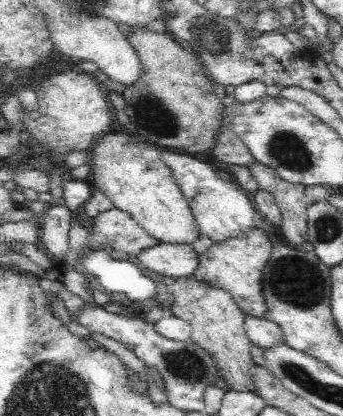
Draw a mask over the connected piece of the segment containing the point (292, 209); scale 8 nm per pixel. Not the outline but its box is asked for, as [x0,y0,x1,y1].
[249,161,308,248]

